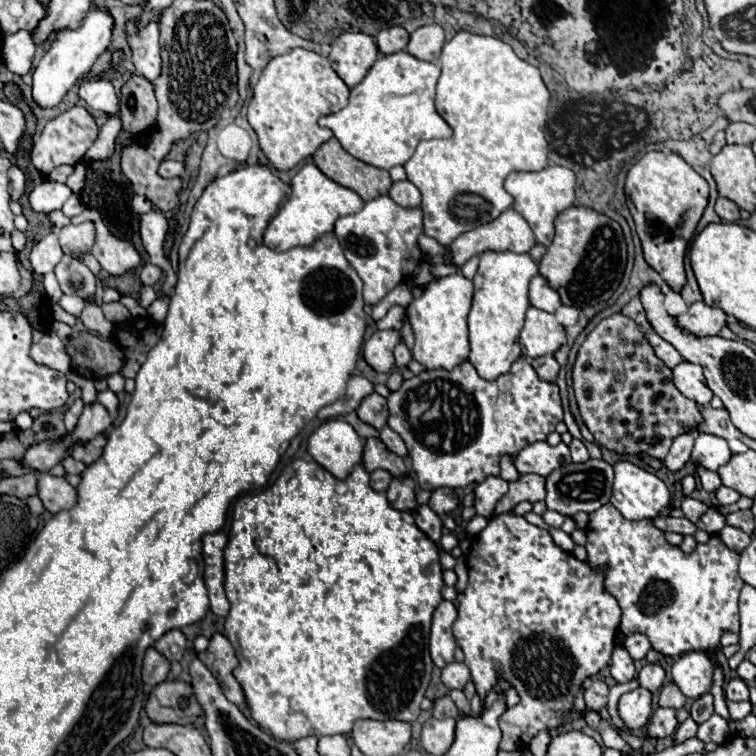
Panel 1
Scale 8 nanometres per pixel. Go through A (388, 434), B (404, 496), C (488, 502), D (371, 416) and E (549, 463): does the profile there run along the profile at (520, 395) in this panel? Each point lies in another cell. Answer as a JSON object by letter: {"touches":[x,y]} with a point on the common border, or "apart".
{"A":{"touches":[401,439]},"B":{"touches":[415,480]},"C":{"touches":[484,479]},"D":{"touches":[388,410]},"E":{"touches":[529,445]}}

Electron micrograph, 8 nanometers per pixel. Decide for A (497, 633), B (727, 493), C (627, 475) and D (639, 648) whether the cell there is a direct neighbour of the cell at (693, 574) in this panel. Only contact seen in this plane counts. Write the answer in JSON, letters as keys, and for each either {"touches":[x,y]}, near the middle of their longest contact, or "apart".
{"A":{"touches":[606,591]},"B":"apart","C":{"touches":[626,517]},"D":{"touches":[644,634]}}

